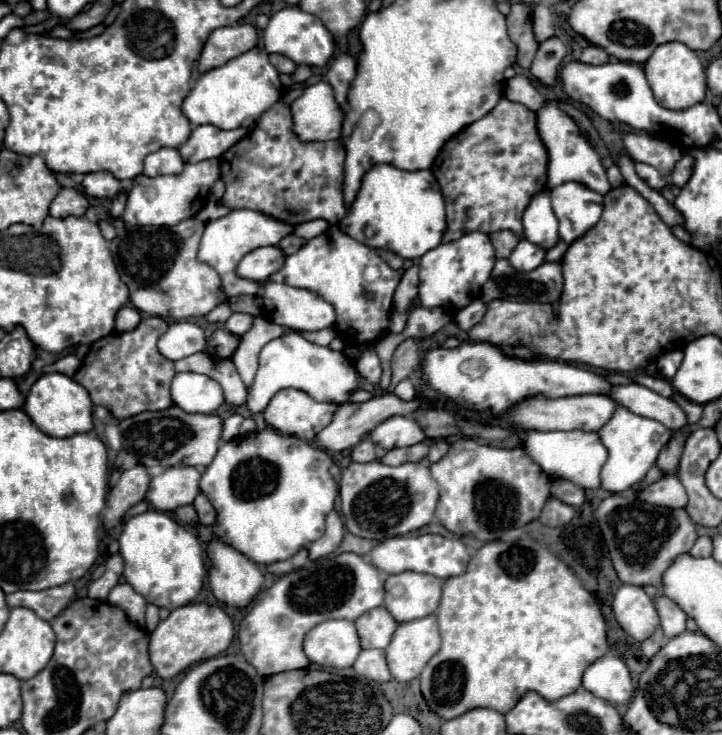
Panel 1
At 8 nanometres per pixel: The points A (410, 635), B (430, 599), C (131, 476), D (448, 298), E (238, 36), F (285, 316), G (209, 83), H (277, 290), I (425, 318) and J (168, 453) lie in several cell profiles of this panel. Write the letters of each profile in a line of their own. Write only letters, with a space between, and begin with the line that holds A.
A
B
C
D
E
F H
G
I
J

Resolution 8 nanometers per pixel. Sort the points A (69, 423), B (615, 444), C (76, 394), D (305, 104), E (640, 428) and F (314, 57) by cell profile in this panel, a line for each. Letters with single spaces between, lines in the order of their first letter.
A C
B E
D
F

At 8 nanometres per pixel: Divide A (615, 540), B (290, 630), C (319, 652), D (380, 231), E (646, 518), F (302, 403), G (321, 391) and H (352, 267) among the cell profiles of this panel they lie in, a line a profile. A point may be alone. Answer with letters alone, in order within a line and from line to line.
A E
B
C
D
F
G
H

